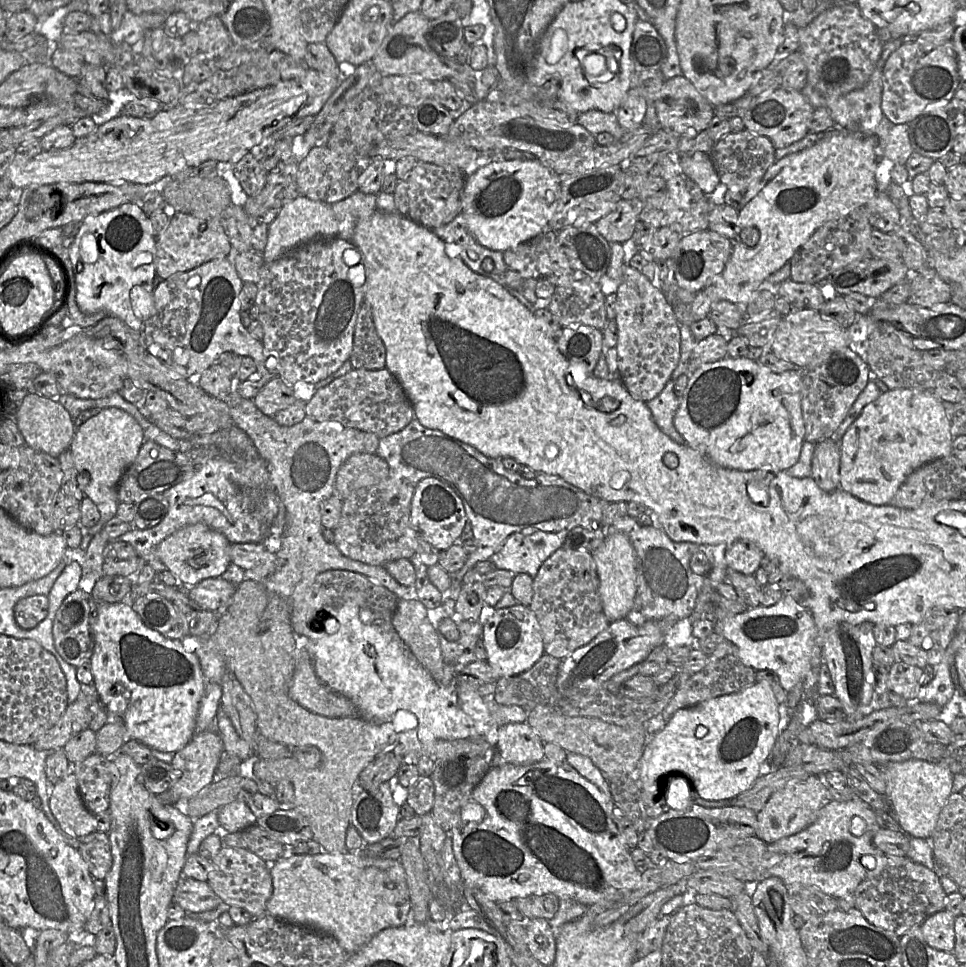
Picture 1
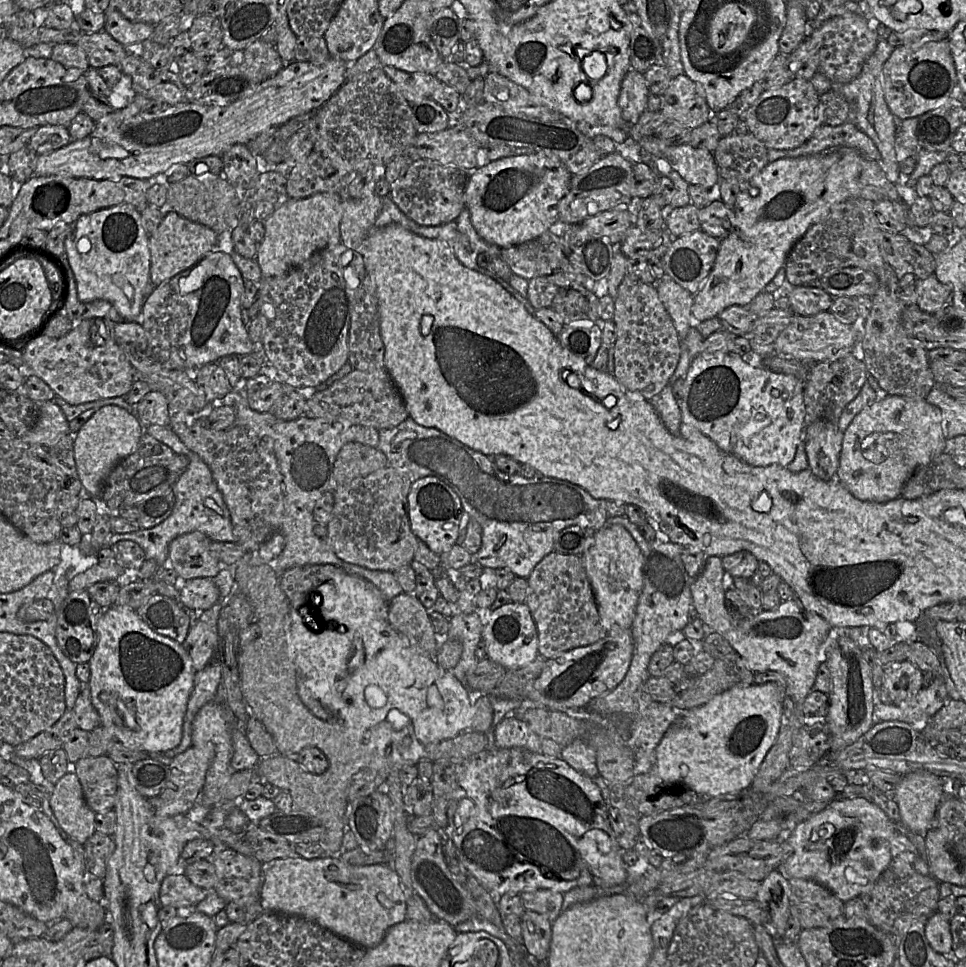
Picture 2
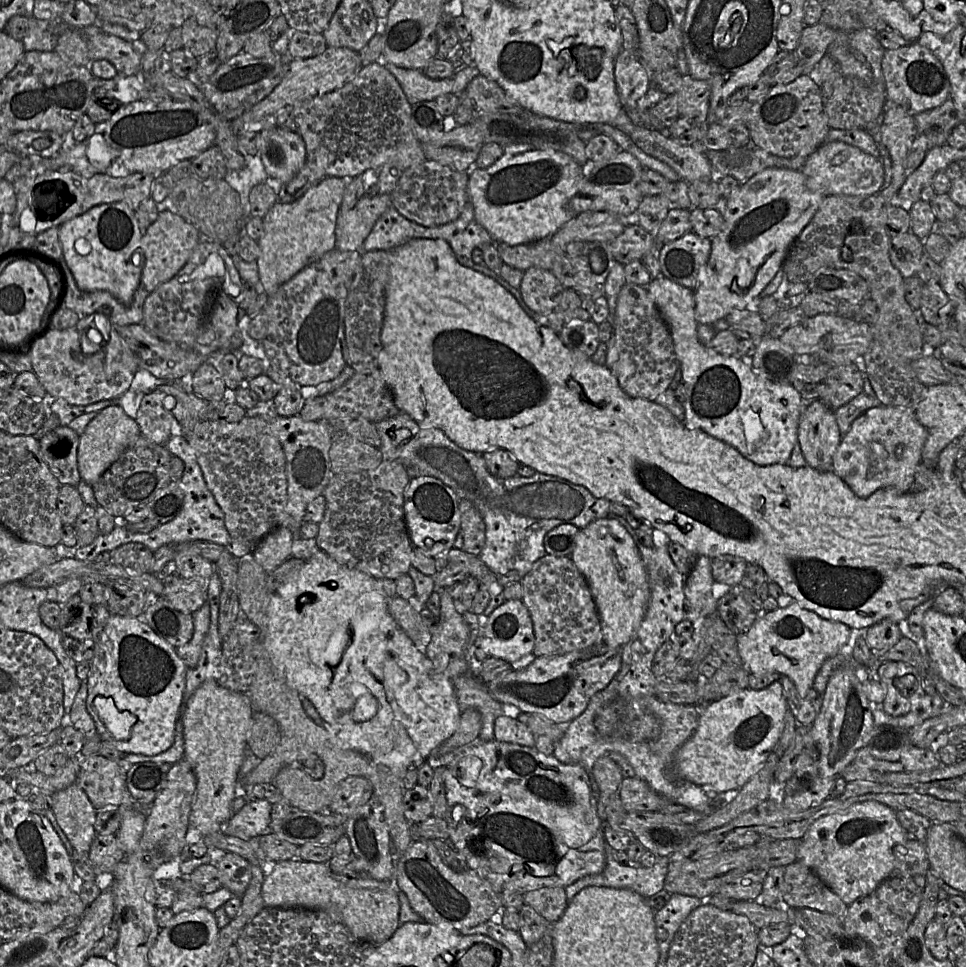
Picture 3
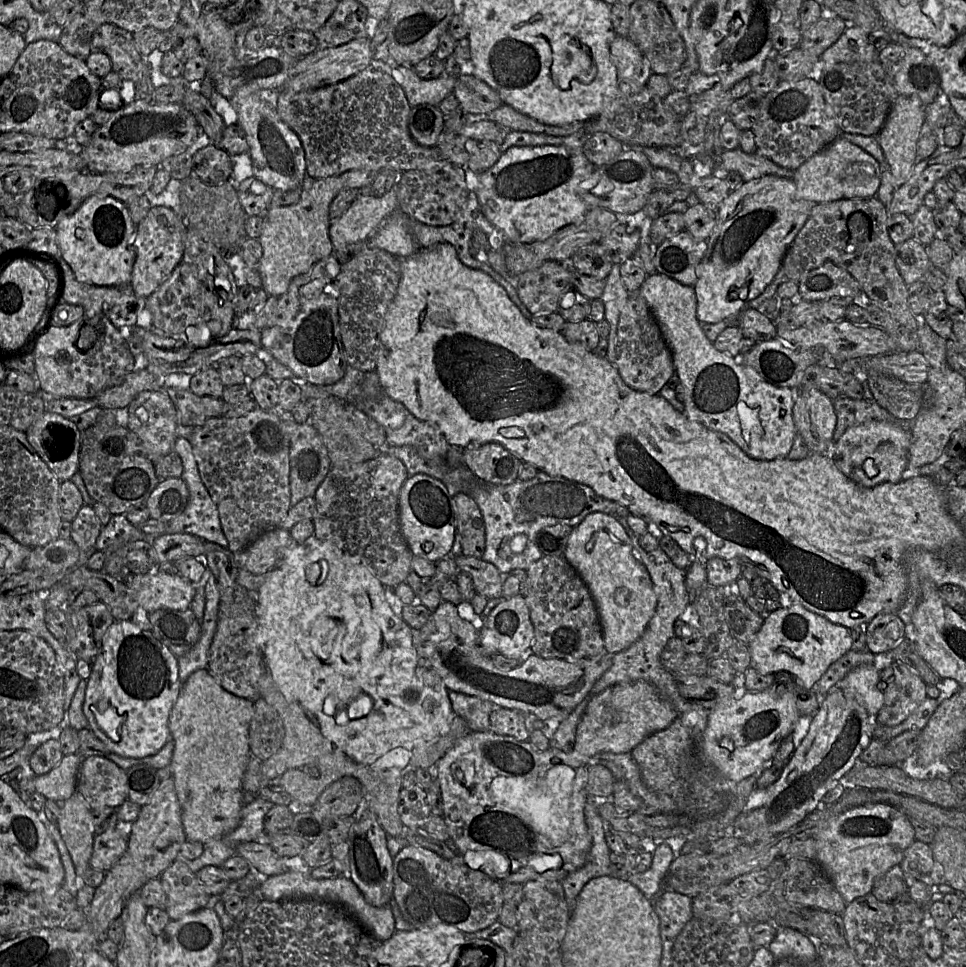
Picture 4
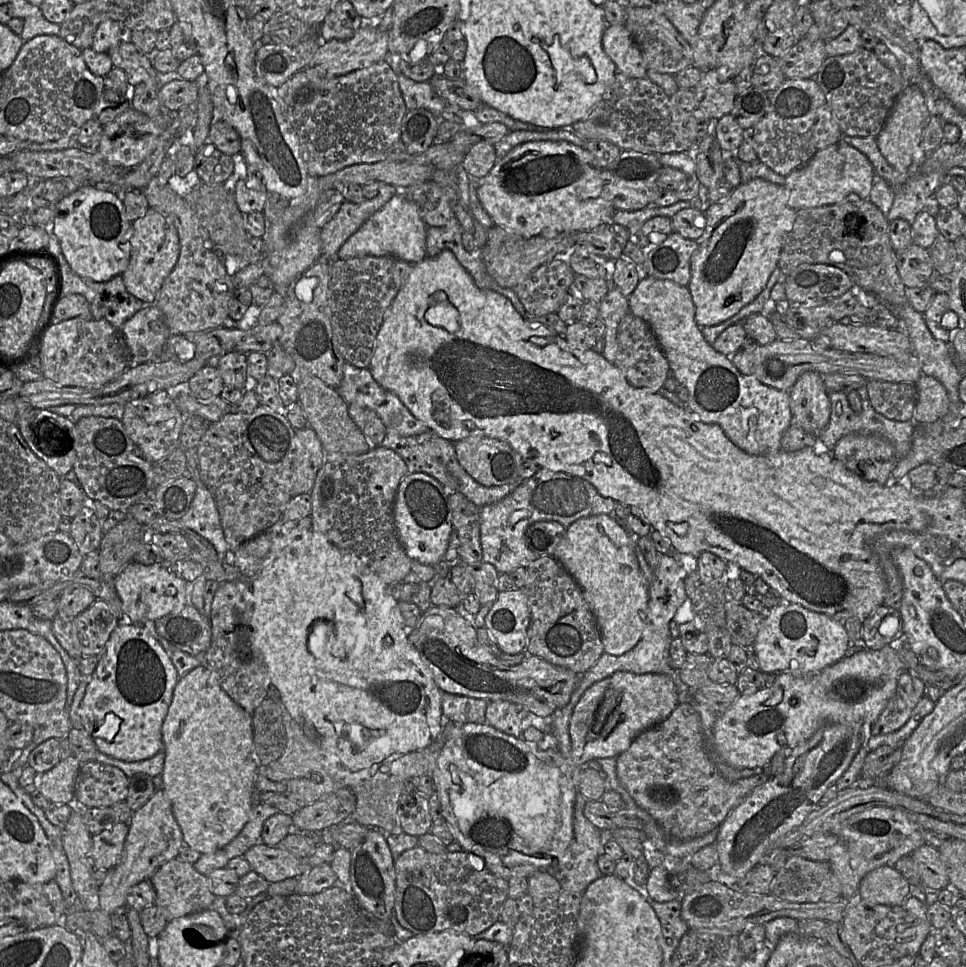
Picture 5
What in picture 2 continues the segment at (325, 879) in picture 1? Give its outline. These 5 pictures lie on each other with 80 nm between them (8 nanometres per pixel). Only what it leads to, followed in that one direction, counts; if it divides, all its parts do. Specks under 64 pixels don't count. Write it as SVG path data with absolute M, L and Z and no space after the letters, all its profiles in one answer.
M293 853L290 857L273 861L263 876L260 902L265 911L277 912L284 915L297 916L311 920L365 950L370 950L378 946L384 939L389 928L406 920L406 898L401 889L400 878L397 872L389 864L355 866L344 862L339 855L327 856L325 858L305 859Z

